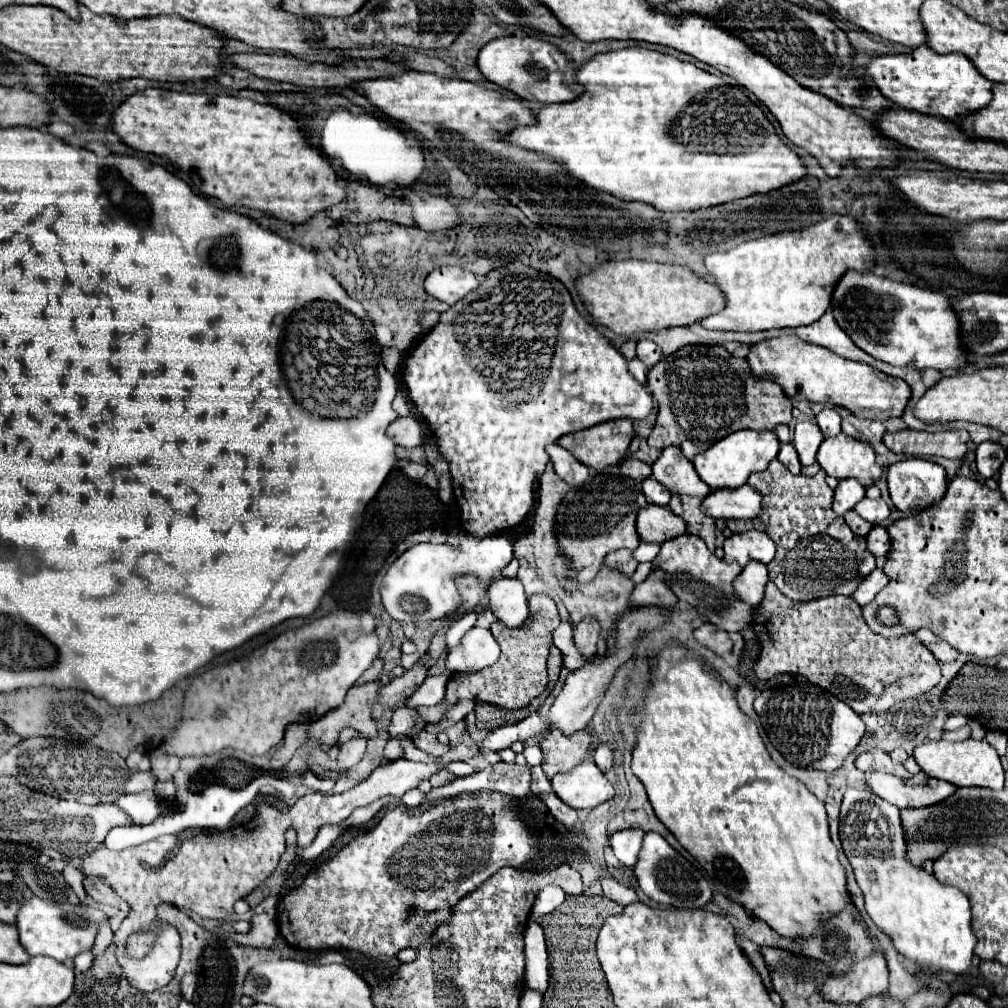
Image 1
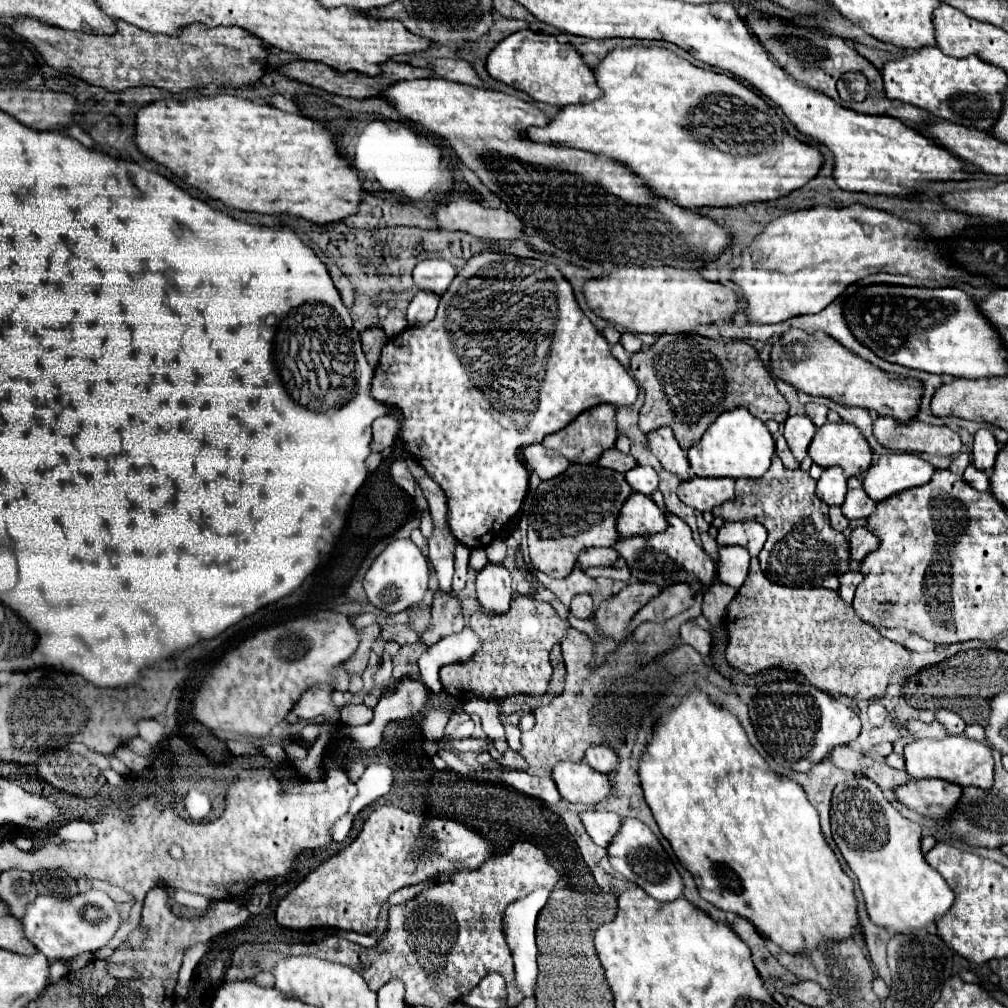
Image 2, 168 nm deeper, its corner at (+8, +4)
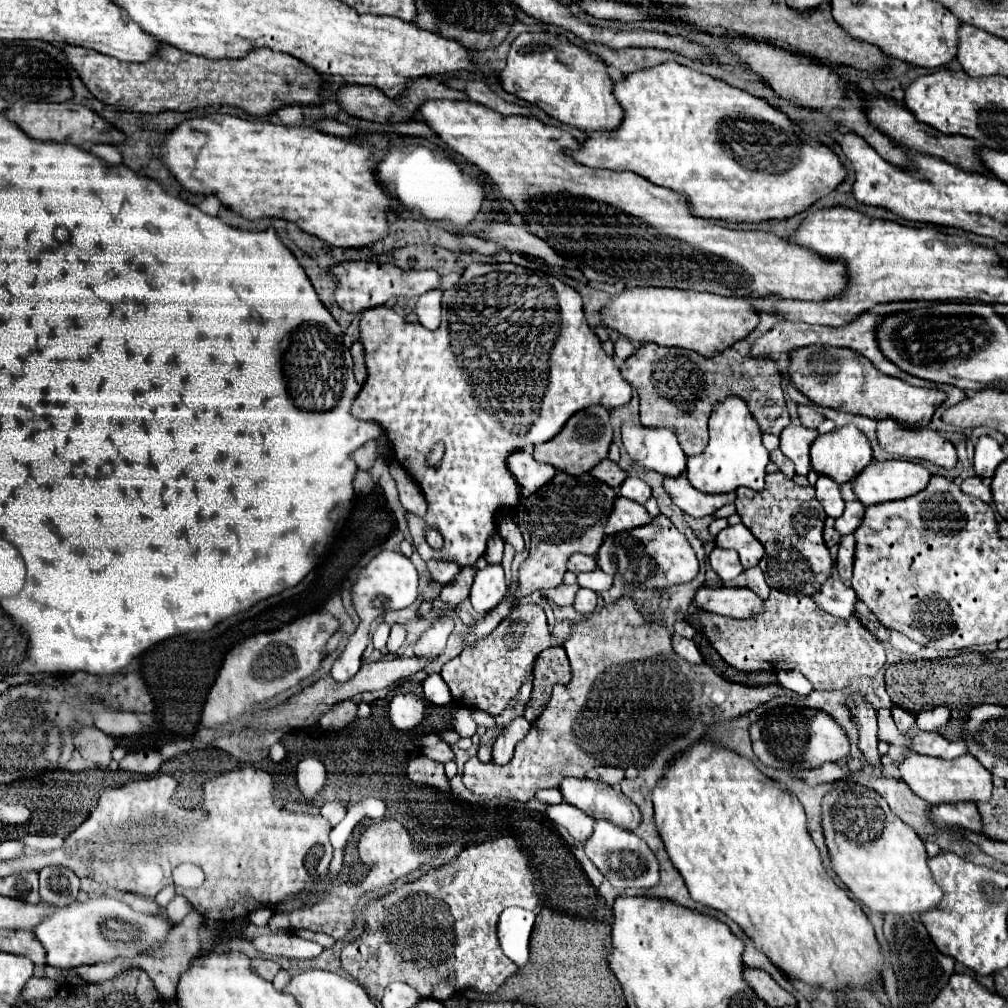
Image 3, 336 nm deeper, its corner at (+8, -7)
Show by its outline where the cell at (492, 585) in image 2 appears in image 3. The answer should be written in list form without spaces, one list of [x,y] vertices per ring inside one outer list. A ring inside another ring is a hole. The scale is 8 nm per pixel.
[[[485,565],[483,569],[479,569],[469,599],[473,609],[479,615],[485,615],[487,611],[491,611],[491,607],[495,607],[507,593],[507,583],[503,577],[503,567],[501,565]]]

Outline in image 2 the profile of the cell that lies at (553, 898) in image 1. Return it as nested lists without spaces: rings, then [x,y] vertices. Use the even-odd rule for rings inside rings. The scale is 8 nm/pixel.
[[[537,888],[535,892],[531,892],[529,896],[511,902],[511,908],[505,910],[505,918],[503,918],[503,928],[505,928],[505,938],[507,944],[513,952],[513,962],[515,962],[515,976],[517,976],[517,988],[525,998],[535,996],[535,986],[537,986],[537,946],[535,946],[535,920],[539,910],[547,904],[551,896],[549,888]]]

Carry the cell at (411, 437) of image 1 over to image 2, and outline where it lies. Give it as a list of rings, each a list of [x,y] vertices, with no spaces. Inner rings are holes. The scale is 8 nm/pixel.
[[[385,414],[385,416],[377,418],[373,422],[373,442],[371,442],[371,448],[375,452],[381,452],[381,450],[393,446],[395,438],[399,436],[399,430],[401,430],[401,424],[399,424],[399,420],[393,414]]]

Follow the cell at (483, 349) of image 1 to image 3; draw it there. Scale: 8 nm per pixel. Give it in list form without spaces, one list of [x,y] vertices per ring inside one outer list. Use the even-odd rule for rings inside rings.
[[[495,263],[489,267],[487,265],[471,265],[469,269],[465,269],[465,273],[457,281],[457,285],[453,289],[443,291],[443,315],[441,315],[439,329],[427,331],[421,325],[407,323],[399,313],[395,313],[389,307],[373,307],[373,309],[367,309],[361,313],[359,341],[365,349],[367,381],[353,401],[351,415],[355,419],[373,421],[373,423],[381,425],[383,433],[387,435],[387,439],[395,451],[395,457],[399,459],[403,469],[417,481],[419,489],[423,491],[423,497],[427,501],[427,513],[425,513],[425,517],[413,517],[413,513],[407,513],[407,525],[409,525],[409,533],[413,537],[415,549],[425,559],[443,559],[443,561],[453,561],[457,565],[473,565],[479,557],[483,557],[485,547],[487,547],[487,539],[495,529],[495,511],[499,507],[517,505],[517,501],[519,501],[519,485],[505,465],[505,459],[509,457],[509,453],[523,449],[527,445],[539,445],[539,443],[553,439],[561,431],[565,421],[573,413],[577,413],[579,409],[585,409],[591,405],[603,405],[605,409],[613,409],[613,407],[627,405],[631,399],[629,383],[621,377],[619,369],[613,365],[613,359],[601,349],[599,337],[595,335],[595,331],[587,325],[587,321],[583,317],[581,295],[575,289],[571,289],[569,285],[561,283],[557,277],[551,277],[547,273],[541,273],[541,271],[531,271],[531,269],[513,265],[513,263]],[[439,441],[445,443],[445,457],[443,457],[441,465],[437,469],[433,469],[425,463],[425,457],[433,449],[433,445]],[[425,527],[435,527],[441,531],[441,535],[445,539],[445,545],[441,549],[431,549],[425,543],[425,537],[423,537]]]

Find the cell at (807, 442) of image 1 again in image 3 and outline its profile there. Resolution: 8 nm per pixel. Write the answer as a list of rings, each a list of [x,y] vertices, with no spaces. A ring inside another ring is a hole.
[[[787,425],[779,439],[781,439],[781,445],[779,449],[783,451],[785,457],[789,457],[793,463],[795,463],[795,473],[797,475],[807,475],[811,465],[809,465],[809,447],[811,443],[815,441],[817,437],[817,429],[809,429],[809,427],[803,427],[803,425]]]

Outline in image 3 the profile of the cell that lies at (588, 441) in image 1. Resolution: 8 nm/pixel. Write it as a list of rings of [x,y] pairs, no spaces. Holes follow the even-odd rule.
[[[593,405],[571,415],[569,421],[553,439],[549,439],[547,443],[535,445],[533,457],[541,463],[553,465],[557,471],[563,471],[569,475],[583,475],[589,469],[593,469],[601,459],[607,457],[611,439],[613,439],[613,429],[609,423],[609,411],[601,405]]]

